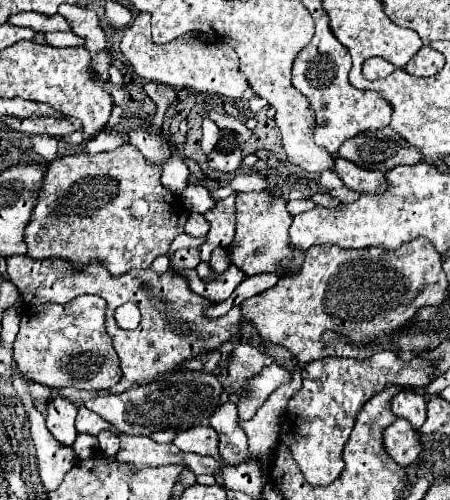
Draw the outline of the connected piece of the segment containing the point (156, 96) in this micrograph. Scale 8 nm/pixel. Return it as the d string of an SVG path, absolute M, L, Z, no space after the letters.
M147 83L145 85L145 93L157 103L156 114L152 120L152 125L155 129L161 127L164 121L164 115L167 107L171 105L171 101L175 99L177 91L171 89L169 85L159 85L159 83Z

